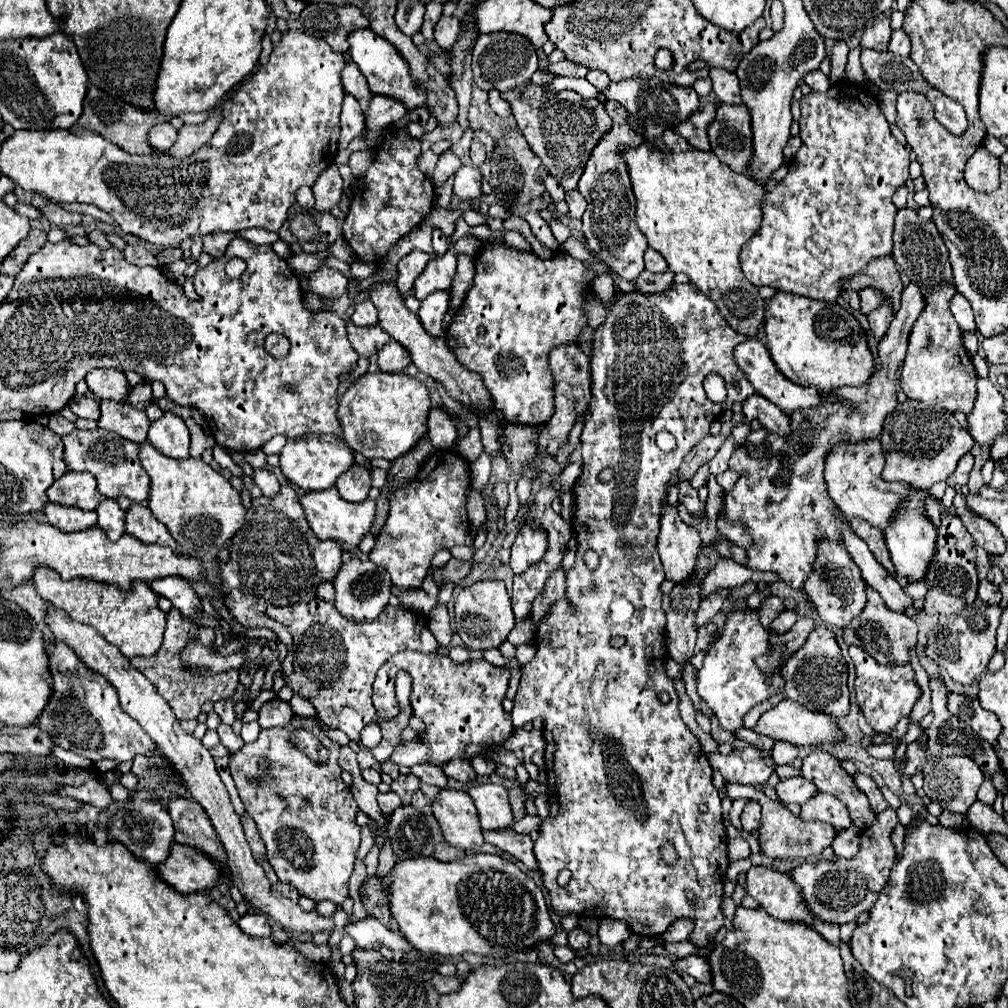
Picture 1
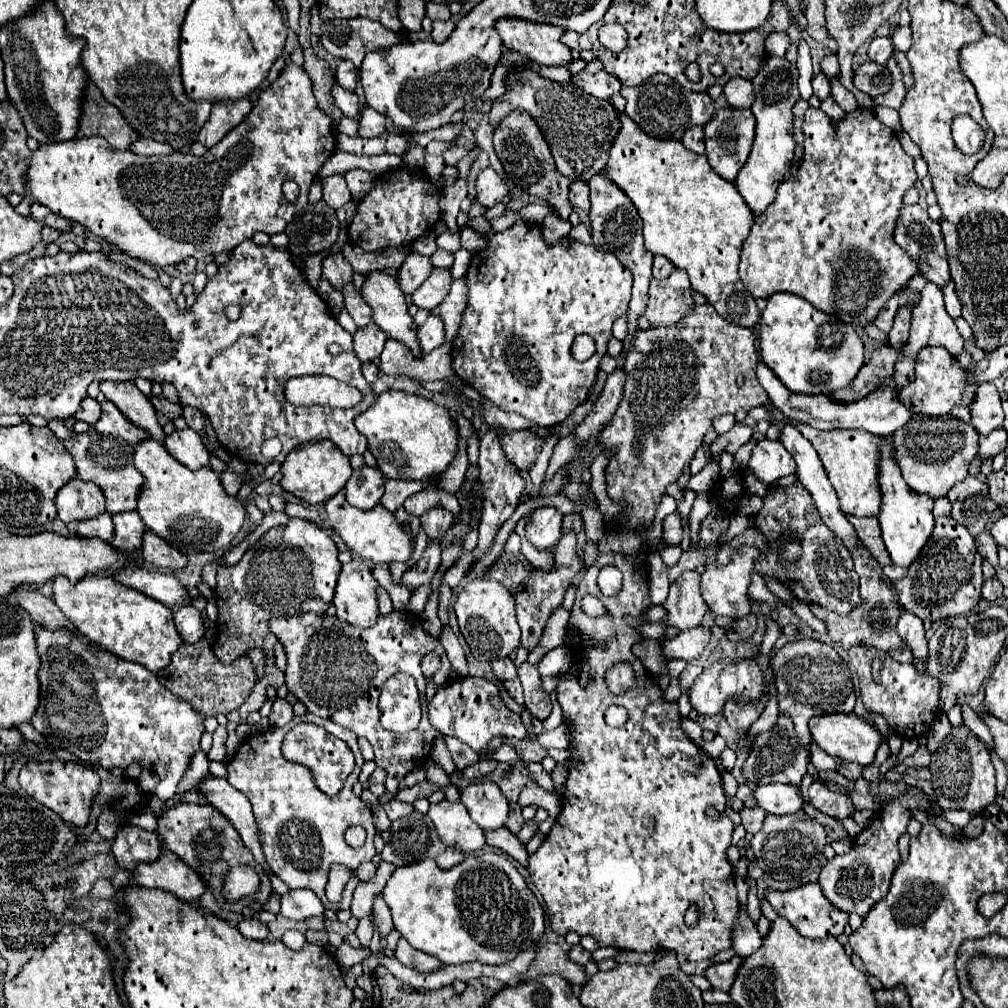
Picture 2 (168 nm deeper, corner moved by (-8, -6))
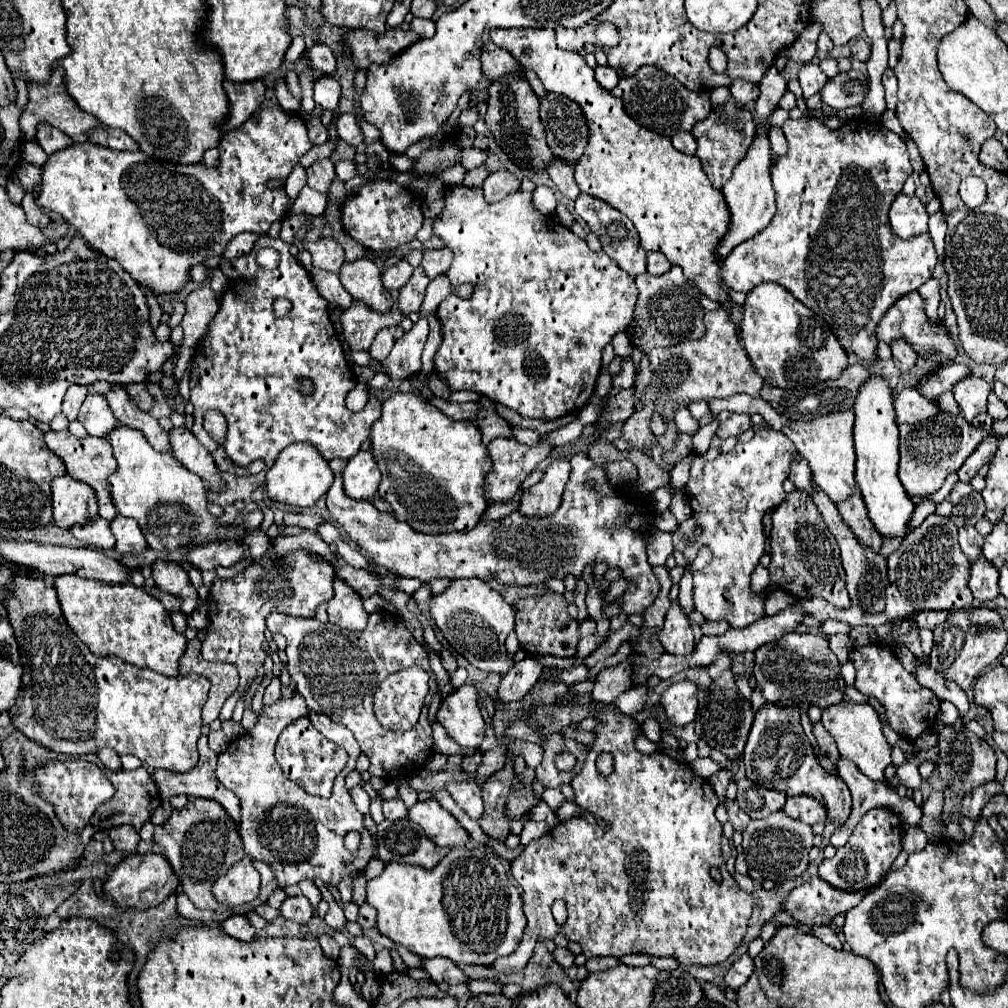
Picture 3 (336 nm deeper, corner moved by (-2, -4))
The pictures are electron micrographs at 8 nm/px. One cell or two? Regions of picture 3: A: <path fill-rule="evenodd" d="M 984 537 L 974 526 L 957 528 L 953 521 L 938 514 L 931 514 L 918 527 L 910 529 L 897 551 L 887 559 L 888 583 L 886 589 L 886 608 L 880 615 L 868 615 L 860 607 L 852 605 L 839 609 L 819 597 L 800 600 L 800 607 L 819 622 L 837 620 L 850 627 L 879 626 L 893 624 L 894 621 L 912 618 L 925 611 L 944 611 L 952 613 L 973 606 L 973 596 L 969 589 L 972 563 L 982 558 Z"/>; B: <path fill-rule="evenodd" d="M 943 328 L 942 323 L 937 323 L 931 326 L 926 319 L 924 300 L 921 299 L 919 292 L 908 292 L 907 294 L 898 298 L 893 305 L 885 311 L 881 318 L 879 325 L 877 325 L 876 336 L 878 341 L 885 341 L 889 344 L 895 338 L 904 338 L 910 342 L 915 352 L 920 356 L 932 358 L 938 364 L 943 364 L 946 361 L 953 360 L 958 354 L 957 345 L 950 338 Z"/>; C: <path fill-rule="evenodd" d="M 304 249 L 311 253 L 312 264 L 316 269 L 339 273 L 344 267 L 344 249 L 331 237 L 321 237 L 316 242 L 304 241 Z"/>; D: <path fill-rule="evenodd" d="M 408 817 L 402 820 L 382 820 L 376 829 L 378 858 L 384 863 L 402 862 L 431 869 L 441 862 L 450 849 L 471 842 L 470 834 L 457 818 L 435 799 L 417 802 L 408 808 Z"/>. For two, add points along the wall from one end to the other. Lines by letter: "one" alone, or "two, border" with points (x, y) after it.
A: two, border (958, 529), (957, 538), (960, 550), (971, 563)
B: one
C: one
D: two, border (408, 816), (430, 839), (440, 846), (446, 846), (449, 849)

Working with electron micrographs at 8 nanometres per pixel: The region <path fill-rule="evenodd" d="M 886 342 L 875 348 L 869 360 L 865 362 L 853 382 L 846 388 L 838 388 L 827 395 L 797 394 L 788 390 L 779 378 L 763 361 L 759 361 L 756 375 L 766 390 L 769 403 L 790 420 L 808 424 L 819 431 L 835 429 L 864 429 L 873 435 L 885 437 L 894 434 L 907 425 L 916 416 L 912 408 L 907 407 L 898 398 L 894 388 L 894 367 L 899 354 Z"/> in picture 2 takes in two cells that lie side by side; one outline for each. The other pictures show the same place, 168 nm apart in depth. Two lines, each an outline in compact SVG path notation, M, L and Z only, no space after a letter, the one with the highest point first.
M886 342L875 348L869 360L865 362L853 382L846 388L838 388L827 396L840 404L850 404L862 400L882 386L894 387L894 367L899 354Z
M759 361L756 368L756 375L766 390L769 403L790 420L795 420L801 424L808 424L819 431L829 431L835 429L864 429L873 435L885 437L894 434L899 428L907 425L916 416L912 408L907 407L898 398L895 388L892 386L882 386L876 389L867 397L850 404L840 404L831 400L827 395L797 394L788 390L779 378L771 371L763 361Z

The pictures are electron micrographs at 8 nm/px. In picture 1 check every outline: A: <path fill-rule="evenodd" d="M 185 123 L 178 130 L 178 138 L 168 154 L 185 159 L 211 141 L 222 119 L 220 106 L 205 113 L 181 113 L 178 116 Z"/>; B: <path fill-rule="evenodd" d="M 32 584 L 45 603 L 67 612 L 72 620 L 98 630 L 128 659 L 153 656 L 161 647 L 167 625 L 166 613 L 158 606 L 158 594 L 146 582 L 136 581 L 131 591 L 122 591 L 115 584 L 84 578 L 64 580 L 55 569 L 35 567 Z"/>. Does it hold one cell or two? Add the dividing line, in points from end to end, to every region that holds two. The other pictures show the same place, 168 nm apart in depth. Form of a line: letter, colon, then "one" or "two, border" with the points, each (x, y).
A: two, border (210, 111), (207, 118), (201, 123), (185, 124)
B: one

